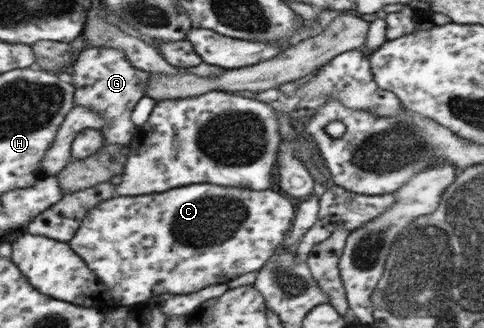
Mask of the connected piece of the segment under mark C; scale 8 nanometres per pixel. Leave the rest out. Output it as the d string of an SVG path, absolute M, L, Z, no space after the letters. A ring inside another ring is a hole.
M197 183L153 195L115 196L91 208L68 243L107 284L111 298L126 309L164 294L187 295L257 272L283 243L296 207L277 190L252 191Z

